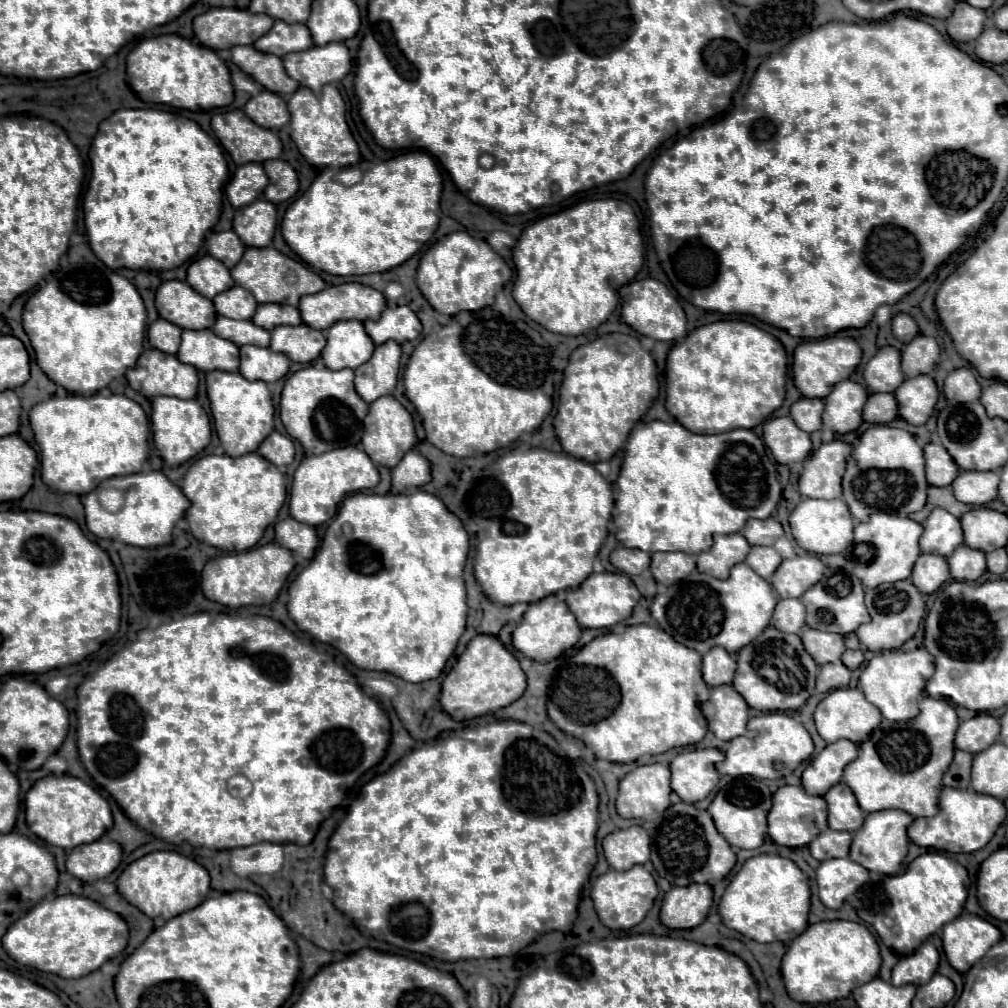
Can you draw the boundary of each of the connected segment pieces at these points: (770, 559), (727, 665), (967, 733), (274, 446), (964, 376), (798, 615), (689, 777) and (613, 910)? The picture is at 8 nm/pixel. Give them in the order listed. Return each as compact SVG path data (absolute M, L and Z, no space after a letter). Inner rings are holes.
M752 547L744 563L750 565L760 577L770 581L770 575L774 575L778 565L782 563L782 557L772 547Z
M712 647L704 657L702 657L702 679L706 681L708 687L718 687L732 683L734 671L736 671L736 657L730 655L722 647Z
M978 713L976 717L960 723L954 745L956 749L974 755L990 747L996 739L998 739L998 719L988 713Z
M272 431L258 447L258 453L274 463L276 467L282 467L282 465L290 465L292 459L294 459L294 443L290 437L278 433L278 431Z
M956 369L944 381L944 395L950 401L972 403L980 399L980 383L970 369Z
M780 599L776 603L770 625L776 627L778 631L798 633L804 627L804 617L806 617L806 609L800 599Z
M720 749L682 751L670 761L670 787L684 803L696 803L710 795L718 783L716 763L724 759Z
M634 865L628 871L614 871L614 869L610 869L608 873L600 875L594 881L592 891L590 891L594 909L596 909L598 917L600 917L600 921L608 929L614 929L614 931L630 929L630 927L638 925L646 917L650 907L654 905L656 895L658 895L658 887L654 883L654 877L642 865Z

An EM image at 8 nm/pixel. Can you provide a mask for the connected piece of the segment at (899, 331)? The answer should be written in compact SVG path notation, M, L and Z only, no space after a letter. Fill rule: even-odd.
M898 313L892 319L892 333L894 333L894 337L898 341L910 343L910 339L914 339L918 335L918 325L916 325L916 321L910 315Z

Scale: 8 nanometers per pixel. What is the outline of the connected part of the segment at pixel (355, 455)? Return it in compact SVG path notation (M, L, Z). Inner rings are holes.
M340 447L326 451L322 455L308 455L302 459L300 467L294 473L292 489L290 489L290 515L306 525L320 525L330 521L340 501L356 491L372 489L380 481L378 469L372 459L358 447Z

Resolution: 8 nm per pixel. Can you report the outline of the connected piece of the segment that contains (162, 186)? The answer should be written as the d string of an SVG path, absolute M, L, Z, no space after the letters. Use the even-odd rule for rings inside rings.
M118 109L112 113L108 119L104 119L98 125L98 133L94 137L94 143L90 147L90 163L92 163L92 177L88 183L88 191L84 197L84 223L86 223L86 233L88 233L88 243L94 255L104 261L110 269L142 269L142 271L168 271L180 267L184 261L188 261L198 247L204 241L204 235L208 229L212 229L220 217L220 203L222 203L222 189L228 181L228 165L224 159L224 153L220 145L200 129L200 125L192 119L180 117L176 113L168 111L158 111L158 109Z

